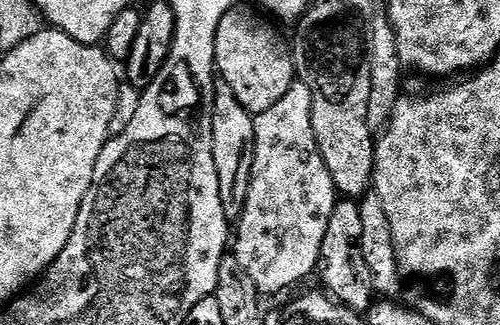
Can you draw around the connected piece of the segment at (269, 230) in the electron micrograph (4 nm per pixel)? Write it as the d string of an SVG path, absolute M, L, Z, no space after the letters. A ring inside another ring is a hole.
M295 80L284 99L254 119L256 143L248 203L236 223L234 256L264 295L278 293L317 270L336 190L312 131L312 91Z

